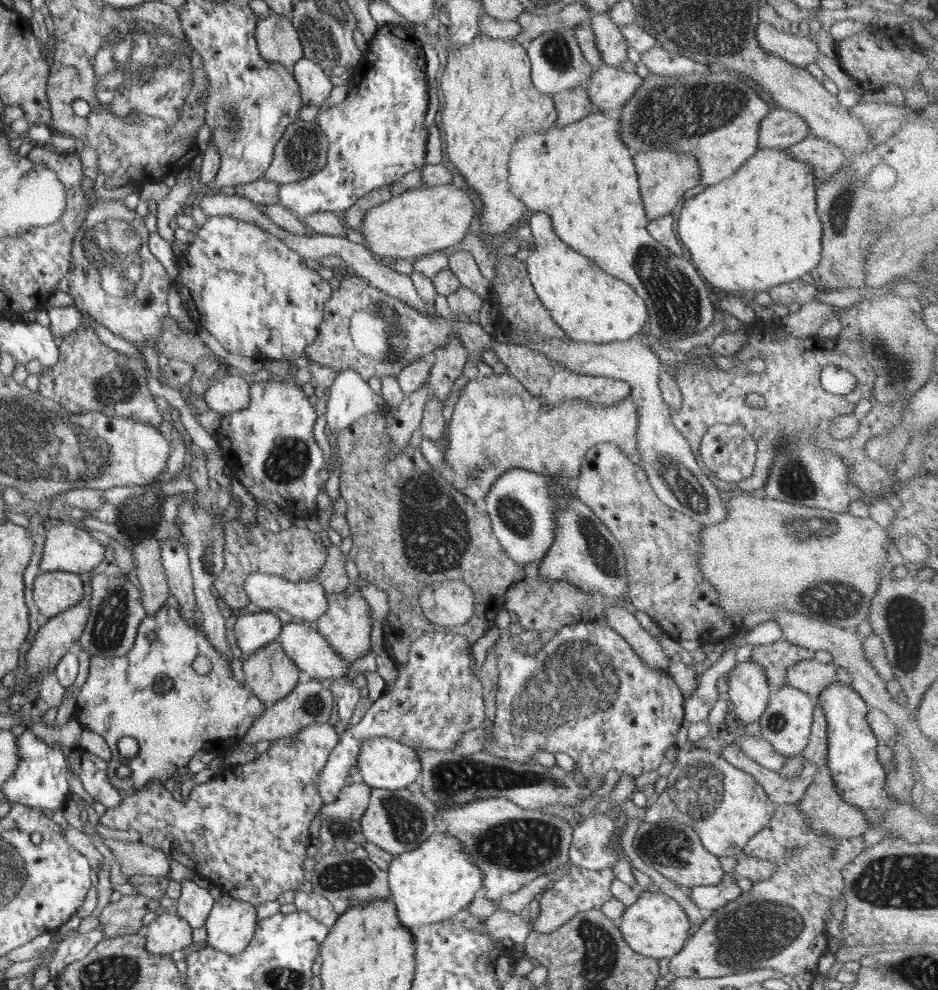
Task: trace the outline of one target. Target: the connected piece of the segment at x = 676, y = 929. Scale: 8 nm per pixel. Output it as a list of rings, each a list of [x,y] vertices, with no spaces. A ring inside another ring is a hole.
[[[644,891],[635,903],[626,907],[618,923],[624,940],[634,951],[658,960],[676,956],[684,948],[691,927],[690,919],[677,901],[665,893],[650,891]]]

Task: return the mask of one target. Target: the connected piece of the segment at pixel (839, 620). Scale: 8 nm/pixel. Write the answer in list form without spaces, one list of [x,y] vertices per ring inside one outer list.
[[[740,492],[727,503],[727,511],[728,516],[718,524],[702,526],[700,530],[701,550],[700,555],[698,555],[698,570],[702,572],[704,580],[715,588],[714,590],[716,590],[716,594],[718,595],[720,608],[724,610],[726,616],[733,618],[741,627],[741,621],[743,621],[749,613],[755,613],[757,610],[763,609],[767,612],[788,610],[788,612],[804,614],[804,616],[808,616],[808,618],[818,619],[830,625],[850,630],[848,628],[848,584],[850,584],[852,588],[862,590],[862,592],[864,592],[864,594],[862,594],[864,598],[875,596],[874,592],[877,592],[877,590],[874,584],[876,584],[876,564],[878,564],[878,554],[876,554],[876,552],[880,550],[880,548],[878,548],[878,546],[880,546],[880,540],[882,540],[882,544],[884,544],[886,540],[890,540],[889,534],[884,532],[882,526],[878,525],[871,517],[863,518],[852,515],[849,512],[835,513],[819,508],[783,503],[781,500],[762,496],[760,493],[747,494],[745,492]]]

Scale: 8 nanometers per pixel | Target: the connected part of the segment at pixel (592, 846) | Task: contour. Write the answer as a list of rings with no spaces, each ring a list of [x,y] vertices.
[[[605,813],[589,815],[573,828],[573,839],[569,846],[570,863],[588,870],[613,868],[619,859],[616,844],[611,840],[616,834],[616,822]]]

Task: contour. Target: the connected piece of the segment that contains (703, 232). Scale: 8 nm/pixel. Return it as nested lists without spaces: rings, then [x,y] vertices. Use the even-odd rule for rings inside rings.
[[[758,148],[757,151],[736,171],[728,178],[721,180],[720,184],[714,186],[708,186],[704,192],[696,194],[694,198],[685,200],[682,209],[678,214],[678,236],[684,247],[688,247],[691,252],[691,262],[696,265],[698,272],[716,288],[720,290],[714,290],[715,295],[720,292],[724,294],[722,290],[726,290],[726,294],[749,294],[756,295],[762,290],[770,290],[774,286],[784,284],[784,282],[792,282],[796,278],[808,274],[812,269],[816,268],[817,264],[821,261],[821,238],[823,237],[823,224],[816,214],[816,194],[817,194],[817,179],[813,175],[813,168],[804,161],[795,159],[792,155],[789,155],[785,149],[773,149],[773,148]]]

